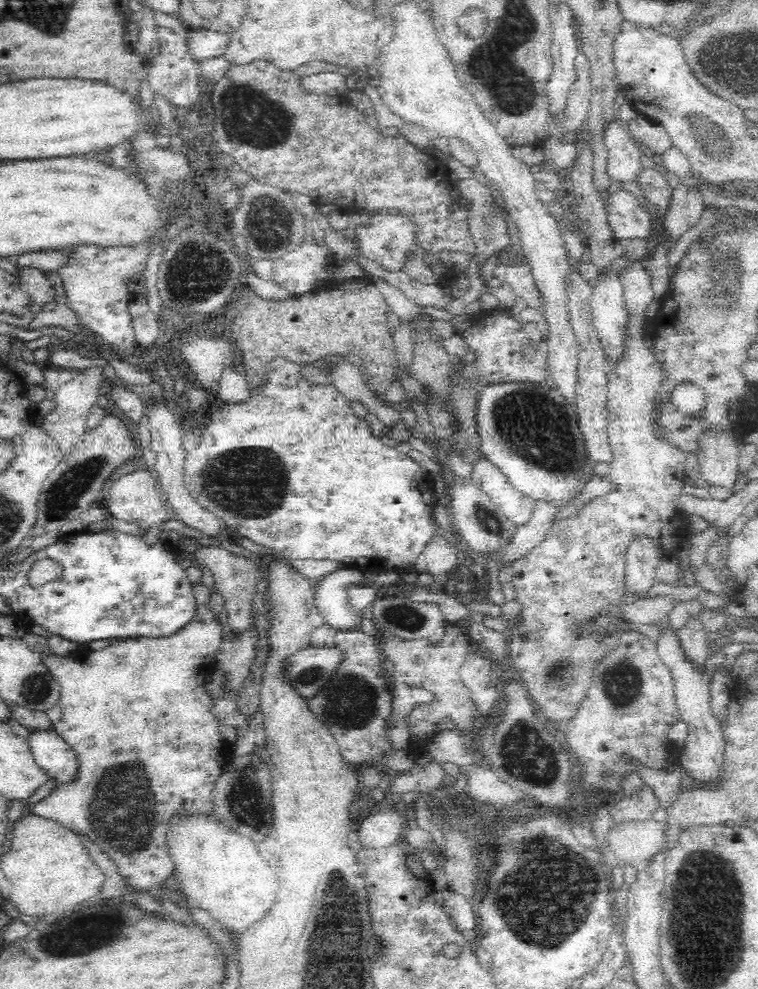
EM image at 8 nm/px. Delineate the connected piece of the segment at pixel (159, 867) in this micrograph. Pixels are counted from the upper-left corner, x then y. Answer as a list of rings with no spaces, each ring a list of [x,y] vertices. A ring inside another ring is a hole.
[[[193,584],[193,586],[194,586],[194,587],[193,587],[193,591],[194,591],[194,596],[195,596],[195,597],[196,597],[196,602],[197,602],[197,605],[198,605],[198,618],[197,618],[197,619],[196,619],[196,620],[194,620],[194,621],[192,621],[192,622],[190,622],[190,624],[189,624],[189,626],[188,626],[188,627],[184,627],[184,628],[182,628],[182,630],[181,630],[181,631],[178,631],[178,632],[177,632],[177,633],[176,633],[176,634],[173,634],[173,635],[172,635],[172,636],[167,636],[167,637],[164,637],[164,638],[152,638],[152,637],[148,637],[148,638],[137,638],[137,639],[123,639],[123,640],[119,640],[119,641],[114,641],[114,642],[112,642],[112,643],[111,643],[111,644],[110,644],[110,645],[109,645],[109,646],[106,646],[106,647],[105,647],[105,648],[102,648],[102,649],[101,649],[101,650],[96,650],[96,651],[92,651],[92,650],[88,650],[88,649],[86,649],[86,650],[82,650],[82,651],[81,651],[81,652],[80,652],[80,654],[79,654],[79,657],[77,657],[77,655],[73,655],[73,656],[69,656],[69,655],[66,655],[66,656],[60,656],[60,655],[56,655],[56,654],[52,654],[52,653],[50,653],[50,652],[49,652],[49,651],[48,651],[48,656],[47,656],[47,655],[46,655],[46,656],[44,656],[44,657],[41,657],[41,661],[42,661],[42,664],[43,664],[43,665],[44,665],[44,667],[46,667],[46,669],[48,669],[48,673],[50,673],[50,675],[52,675],[52,677],[54,677],[54,680],[56,680],[56,681],[58,681],[58,684],[59,684],[59,685],[60,685],[60,686],[61,686],[61,697],[60,697],[60,700],[59,700],[59,705],[60,705],[60,708],[61,708],[61,711],[62,711],[62,714],[63,714],[63,715],[62,715],[62,720],[60,720],[60,722],[57,722],[57,723],[55,723],[55,733],[56,733],[56,734],[58,734],[58,736],[60,736],[60,737],[62,737],[62,740],[64,740],[64,741],[66,741],[66,743],[68,743],[68,745],[70,745],[70,748],[71,748],[71,749],[72,749],[72,750],[73,750],[73,751],[74,751],[74,752],[75,752],[75,753],[76,753],[76,754],[77,754],[77,757],[78,757],[78,760],[79,760],[79,763],[80,763],[80,770],[79,770],[79,773],[78,773],[78,778],[77,778],[77,779],[76,779],[76,780],[75,780],[75,781],[74,781],[74,782],[73,782],[73,783],[72,783],[72,784],[71,784],[71,785],[70,785],[70,786],[69,786],[69,787],[66,787],[66,785],[60,785],[60,786],[59,786],[59,787],[58,787],[58,788],[57,788],[57,789],[56,789],[56,790],[54,790],[54,791],[53,791],[53,792],[52,792],[52,793],[51,793],[51,794],[50,794],[50,796],[48,796],[48,797],[47,797],[47,798],[44,798],[44,799],[43,799],[43,800],[42,800],[42,801],[40,801],[40,802],[38,802],[38,803],[36,803],[36,804],[34,804],[34,805],[33,805],[33,806],[32,806],[32,811],[31,811],[31,812],[30,812],[30,814],[34,814],[34,815],[37,815],[37,816],[40,816],[40,817],[41,817],[41,818],[44,818],[44,819],[46,819],[46,820],[54,820],[54,821],[55,821],[55,822],[58,822],[58,823],[59,823],[59,824],[62,824],[62,825],[63,825],[63,826],[64,826],[64,827],[65,827],[65,828],[66,828],[66,829],[70,829],[70,830],[71,830],[71,831],[74,831],[74,832],[76,832],[76,834],[77,834],[77,833],[78,833],[78,834],[79,834],[79,833],[82,833],[82,834],[84,834],[84,835],[88,835],[88,837],[90,837],[90,839],[91,839],[91,840],[92,840],[92,842],[93,842],[93,843],[94,843],[94,844],[96,844],[96,846],[99,846],[99,847],[100,847],[100,848],[102,848],[102,850],[103,850],[103,852],[104,852],[104,854],[106,854],[106,856],[109,856],[109,857],[110,857],[110,860],[112,860],[112,861],[113,861],[113,863],[115,863],[115,864],[116,864],[116,866],[117,866],[117,867],[118,867],[118,874],[119,874],[119,875],[120,875],[120,876],[122,876],[122,880],[124,880],[124,886],[126,886],[126,888],[134,888],[134,890],[136,890],[136,891],[140,891],[140,892],[144,892],[144,891],[147,891],[147,890],[148,890],[148,891],[151,891],[151,890],[152,890],[152,889],[154,889],[154,888],[156,888],[156,886],[158,886],[158,884],[160,884],[160,882],[162,882],[162,880],[164,880],[164,878],[166,878],[166,877],[168,877],[168,876],[169,876],[169,875],[170,875],[170,874],[171,874],[171,871],[172,871],[172,870],[173,870],[173,869],[174,869],[174,868],[175,868],[175,865],[174,865],[174,862],[173,862],[173,861],[172,861],[172,860],[171,860],[171,857],[169,857],[169,855],[168,855],[168,854],[169,854],[169,853],[168,853],[168,850],[169,850],[169,844],[168,844],[168,842],[167,842],[167,840],[168,840],[168,835],[169,835],[169,832],[170,832],[170,830],[168,830],[168,829],[169,829],[169,827],[170,827],[170,826],[172,826],[172,824],[174,824],[174,822],[177,822],[177,824],[178,824],[178,822],[184,822],[184,820],[190,820],[190,819],[198,819],[198,818],[199,818],[199,817],[200,817],[200,818],[202,818],[202,816],[204,816],[204,817],[205,817],[205,818],[215,818],[215,820],[217,820],[217,822],[221,822],[221,821],[218,821],[218,817],[216,817],[216,812],[215,812],[215,811],[214,811],[214,808],[213,808],[213,790],[214,790],[214,784],[216,784],[216,783],[217,783],[217,780],[218,780],[218,776],[222,776],[222,772],[225,772],[225,771],[226,771],[226,770],[222,770],[222,768],[226,768],[226,767],[227,767],[227,764],[228,764],[228,761],[227,761],[227,760],[226,760],[226,759],[225,759],[225,758],[224,758],[224,756],[223,756],[223,755],[222,755],[222,748],[224,748],[224,740],[222,740],[222,739],[220,739],[220,736],[219,736],[219,733],[218,733],[218,723],[216,723],[216,721],[214,721],[214,719],[212,719],[212,715],[210,715],[210,711],[208,711],[208,704],[210,704],[210,700],[211,700],[211,699],[212,699],[212,698],[210,698],[210,695],[208,695],[208,694],[206,694],[206,691],[205,691],[205,689],[204,689],[204,688],[203,688],[203,686],[204,686],[204,685],[205,685],[205,681],[206,681],[206,679],[205,679],[205,678],[206,678],[206,675],[207,675],[207,674],[209,674],[209,673],[210,673],[210,672],[213,672],[213,671],[215,671],[215,670],[214,670],[214,669],[213,669],[213,665],[214,665],[214,660],[213,660],[213,659],[214,659],[214,656],[215,656],[215,652],[216,652],[216,651],[217,651],[217,650],[218,650],[218,648],[220,648],[220,645],[221,645],[221,642],[222,642],[222,639],[223,639],[223,638],[222,638],[222,621],[223,621],[223,620],[224,620],[224,618],[218,618],[218,616],[216,616],[216,614],[214,614],[214,612],[212,612],[212,609],[210,609],[210,607],[209,607],[209,605],[208,605],[208,602],[209,602],[209,600],[210,600],[210,595],[211,595],[211,594],[212,594],[212,593],[213,593],[213,592],[214,592],[214,591],[213,591],[213,590],[211,590],[211,589],[209,589],[209,588],[208,588],[208,587],[205,587],[205,586],[202,586],[202,585],[194,585],[194,584]],[[136,654],[150,654],[150,660],[130,660],[130,656],[136,656]]]

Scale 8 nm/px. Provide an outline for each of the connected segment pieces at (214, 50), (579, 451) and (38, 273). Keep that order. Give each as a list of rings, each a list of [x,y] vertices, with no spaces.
[[[221,28],[189,29],[189,45],[194,49],[198,60],[224,55],[232,43],[233,35]]]
[[[548,379],[534,383],[529,380],[506,380],[490,383],[482,396],[478,408],[478,430],[482,441],[481,451],[487,460],[494,464],[507,478],[521,496],[528,500],[546,503],[556,509],[572,506],[584,494],[586,484],[594,478],[594,462],[589,457],[585,438],[578,426],[577,410],[562,393],[556,384]]]
[[[32,267],[18,268],[18,277],[22,290],[28,293],[34,307],[38,306],[38,308],[42,308],[45,304],[55,302],[56,290],[43,271]]]

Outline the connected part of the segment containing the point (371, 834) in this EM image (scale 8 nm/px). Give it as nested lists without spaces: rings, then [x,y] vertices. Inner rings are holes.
[[[388,809],[384,813],[370,815],[357,826],[358,842],[366,848],[386,846],[403,835],[403,818],[400,811]]]

